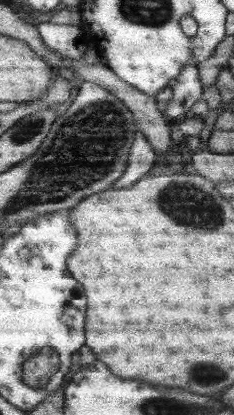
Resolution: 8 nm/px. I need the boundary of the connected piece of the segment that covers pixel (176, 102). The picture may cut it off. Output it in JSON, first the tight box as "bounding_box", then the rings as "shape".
{"bounding_box":[164,61,204,120],"shape":[[[191,61],[183,69],[178,84],[173,88],[173,97],[164,106],[164,113],[168,120],[177,119],[181,115],[191,116],[193,108],[203,105],[204,85],[201,83],[198,64],[197,61]]]}

